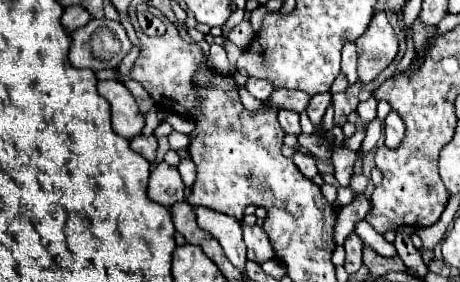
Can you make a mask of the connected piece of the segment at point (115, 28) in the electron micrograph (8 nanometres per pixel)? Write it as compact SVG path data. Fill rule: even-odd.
M91 19L89 25L85 25L73 33L69 61L75 69L93 69L93 71L115 69L115 67L119 67L121 59L127 55L129 49L131 49L131 41L121 23L111 21L111 19ZM101 29L107 29L119 41L119 53L107 61L101 61L93 49L93 33L97 33Z

